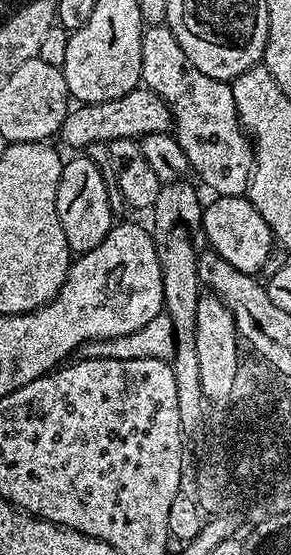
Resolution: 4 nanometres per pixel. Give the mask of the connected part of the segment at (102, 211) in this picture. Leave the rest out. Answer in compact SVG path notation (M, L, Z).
M86 155L75 157L78 157L75 161L67 160L63 164L56 195L56 211L60 215L60 227L64 227L64 239L68 239L71 254L81 255L104 243L108 231L115 224L116 214L110 210L108 203L112 189L107 174L105 177L98 170L97 163L89 161Z

